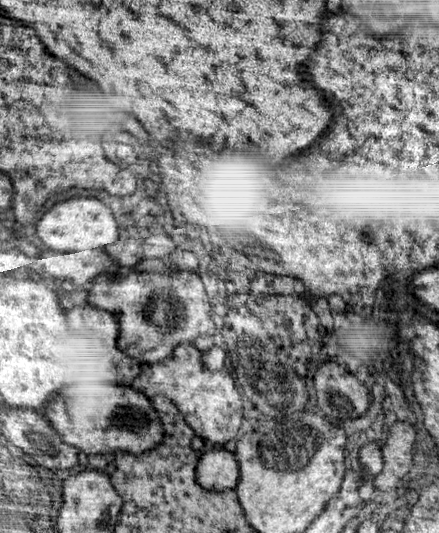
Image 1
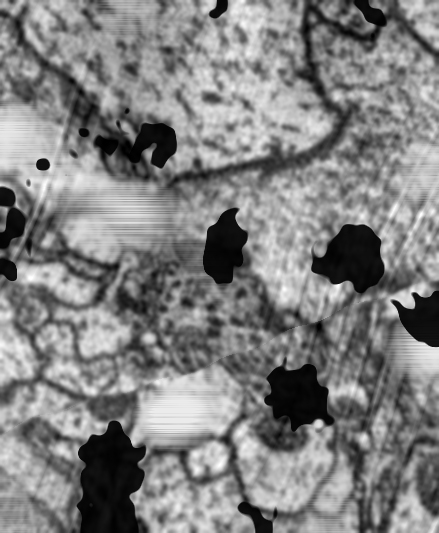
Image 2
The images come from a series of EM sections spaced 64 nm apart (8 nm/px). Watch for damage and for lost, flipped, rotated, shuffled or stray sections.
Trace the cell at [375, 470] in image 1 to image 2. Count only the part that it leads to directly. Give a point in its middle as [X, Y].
[362, 439]

